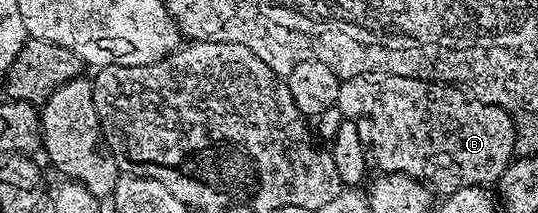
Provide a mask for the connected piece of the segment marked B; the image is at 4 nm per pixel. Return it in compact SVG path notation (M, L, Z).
M373 70L347 77L339 86L336 107L343 117L361 118L360 116L366 115L370 119L370 128L374 131L372 156L373 159L374 156L378 159L382 172L399 172L431 186L439 184L442 190L453 190L473 184L493 185L515 159L514 118L507 109L498 104L486 104L482 100L471 98L461 87L450 82L387 76Z

